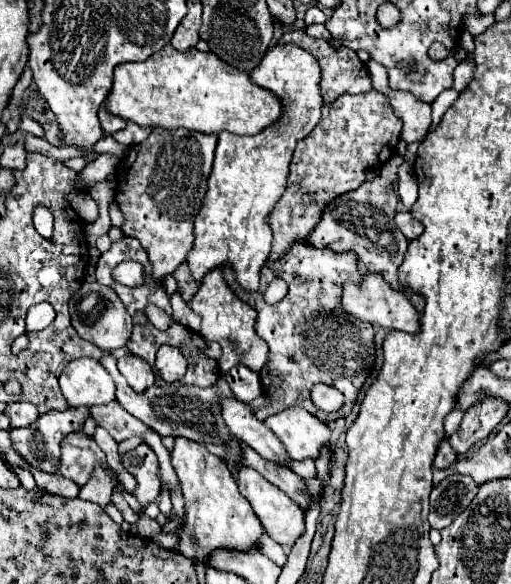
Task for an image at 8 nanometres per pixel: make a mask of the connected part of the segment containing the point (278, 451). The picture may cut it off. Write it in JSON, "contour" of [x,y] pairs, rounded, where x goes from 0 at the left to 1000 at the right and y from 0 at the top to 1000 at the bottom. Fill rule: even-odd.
{"contour":[[[436,683],[436,717],[448,731],[448,738],[476,755],[483,765],[499,769],[515,786],[530,793],[546,793],[550,800],[566,796],[566,779],[554,759],[538,748],[538,741],[519,731],[519,724],[507,724],[491,704],[487,693],[468,690],[460,683]]]}

